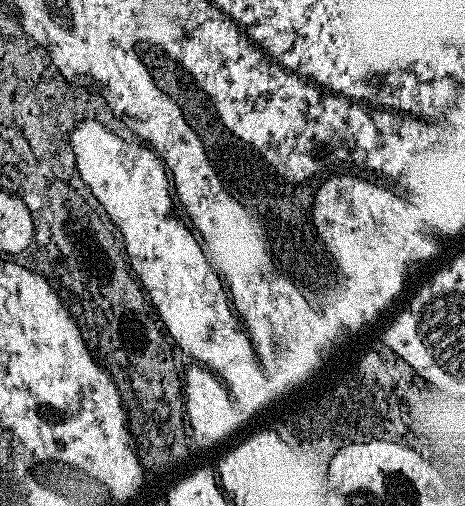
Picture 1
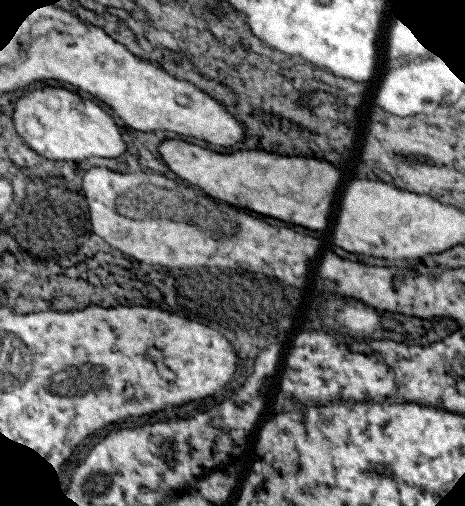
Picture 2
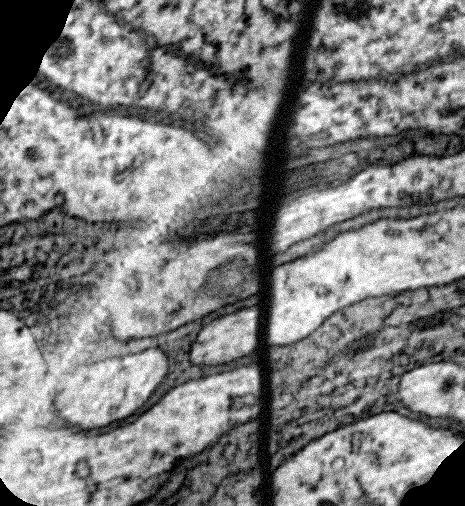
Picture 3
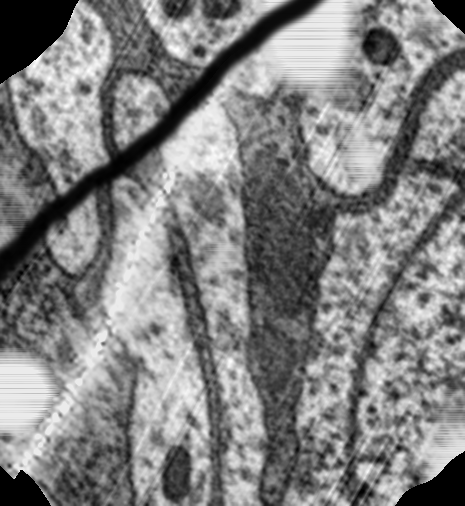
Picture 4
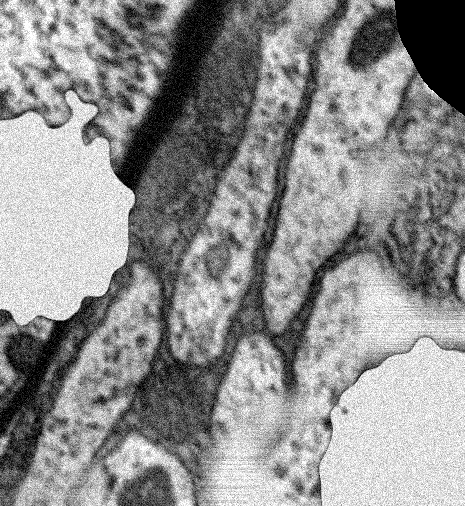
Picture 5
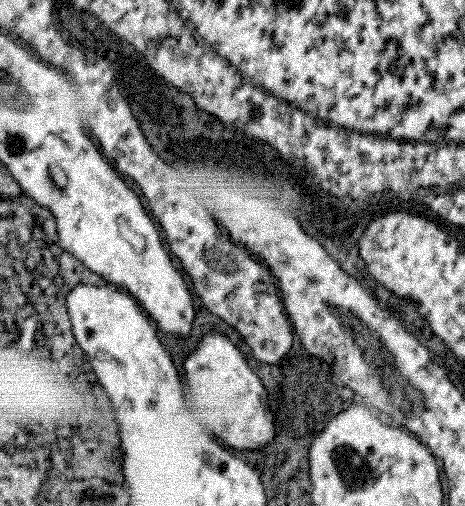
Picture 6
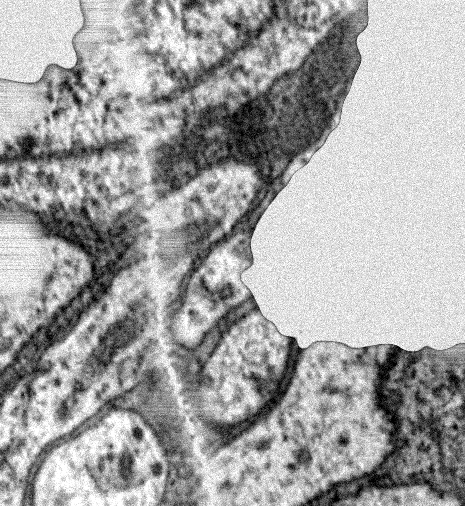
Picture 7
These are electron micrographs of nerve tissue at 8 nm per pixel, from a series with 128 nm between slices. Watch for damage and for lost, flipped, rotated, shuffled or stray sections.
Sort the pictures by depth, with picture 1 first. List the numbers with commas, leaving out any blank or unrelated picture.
1, 2, 3, 4, 5, 6, 7

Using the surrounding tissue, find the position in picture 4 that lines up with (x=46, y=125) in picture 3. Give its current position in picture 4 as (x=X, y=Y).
(x=402, y=73)

